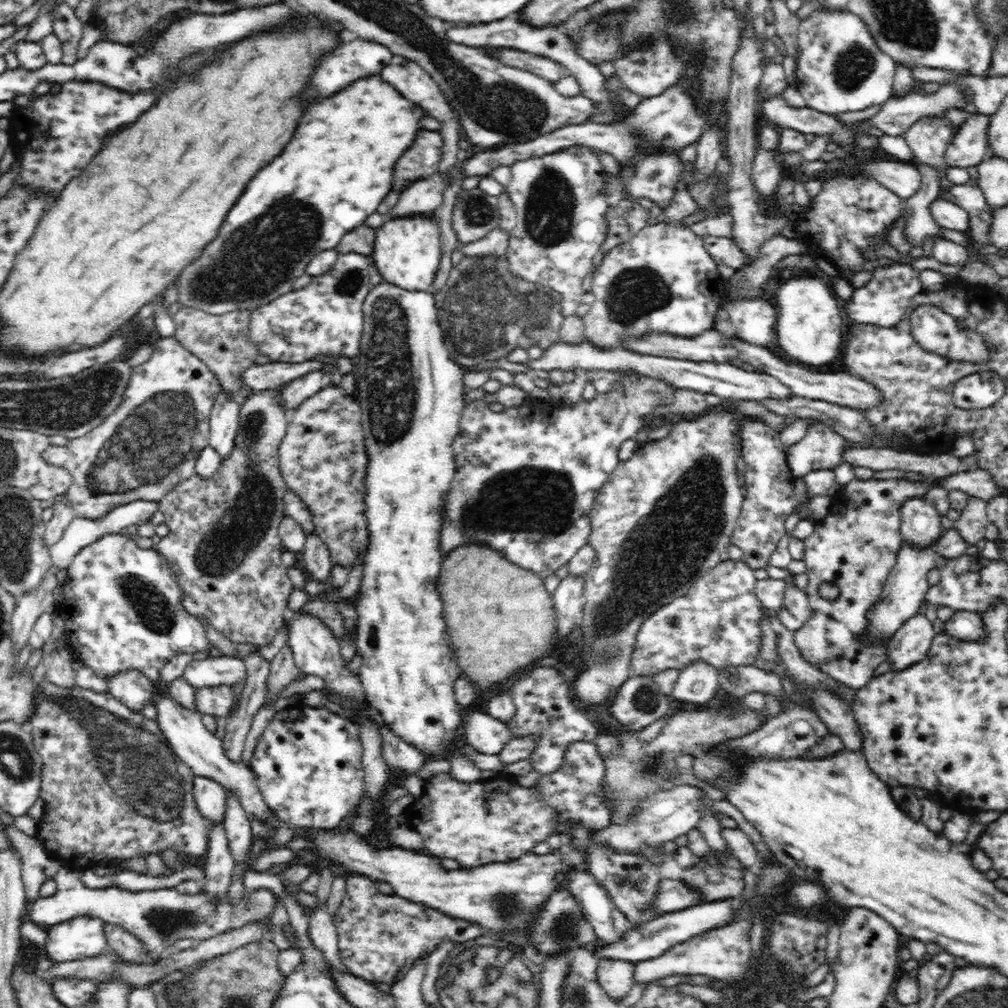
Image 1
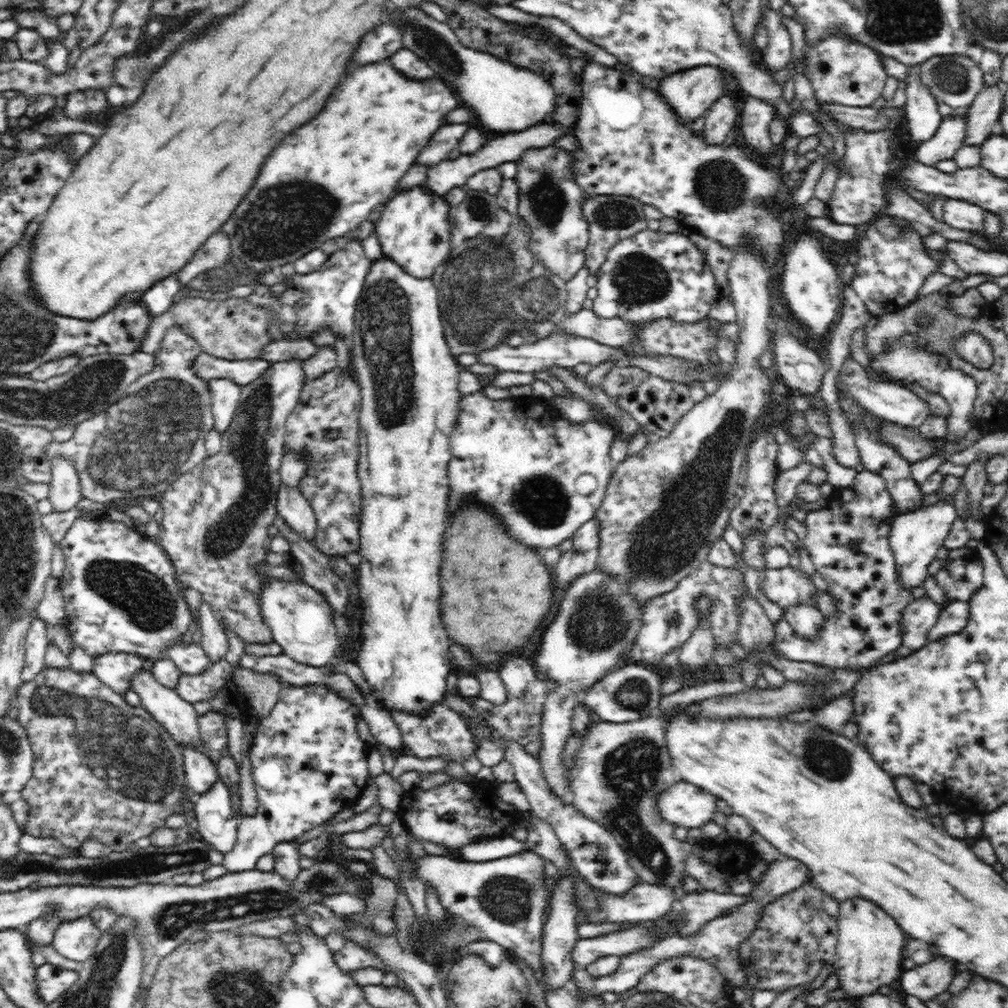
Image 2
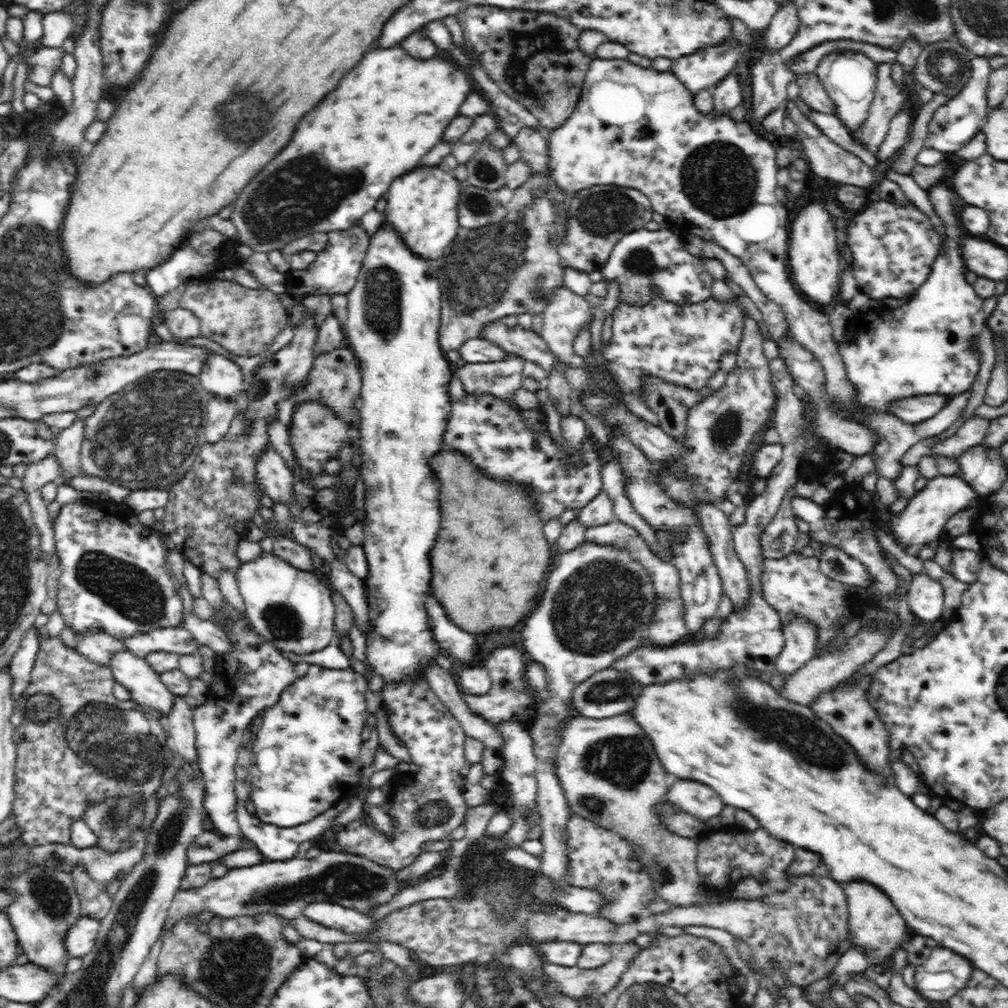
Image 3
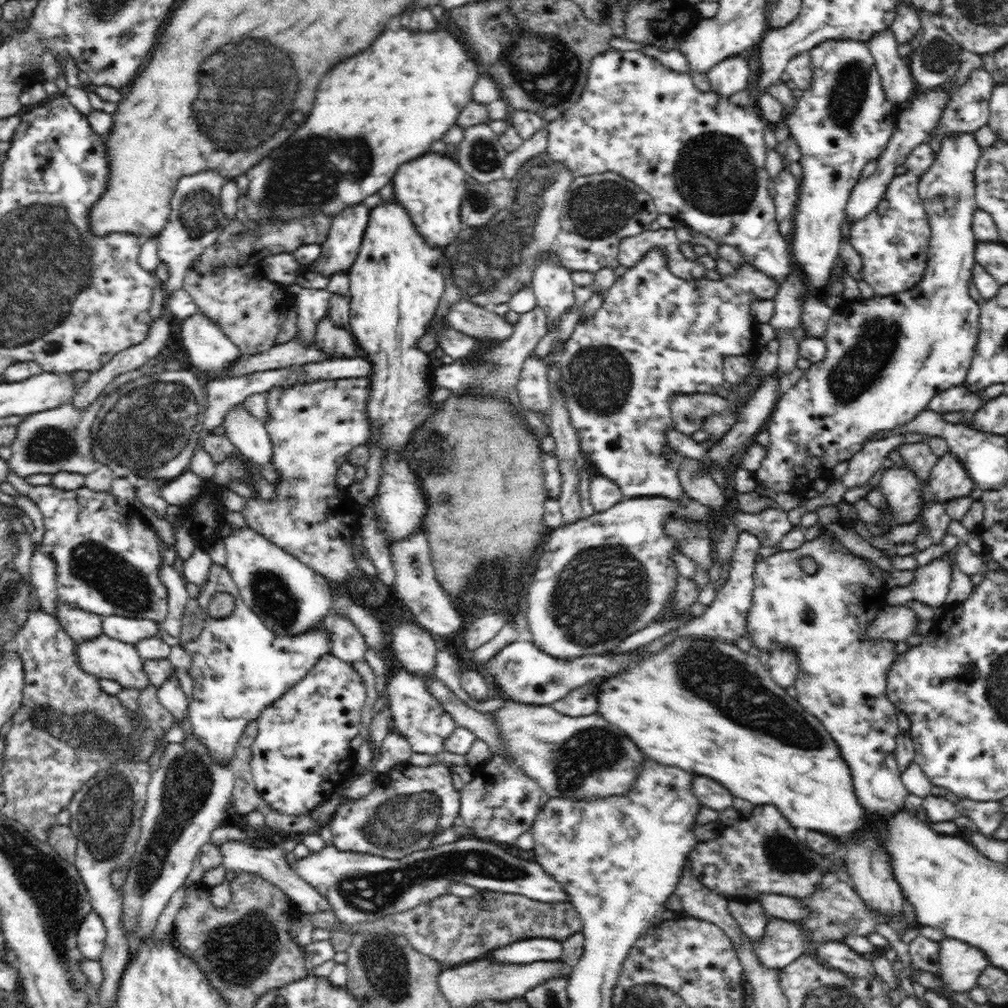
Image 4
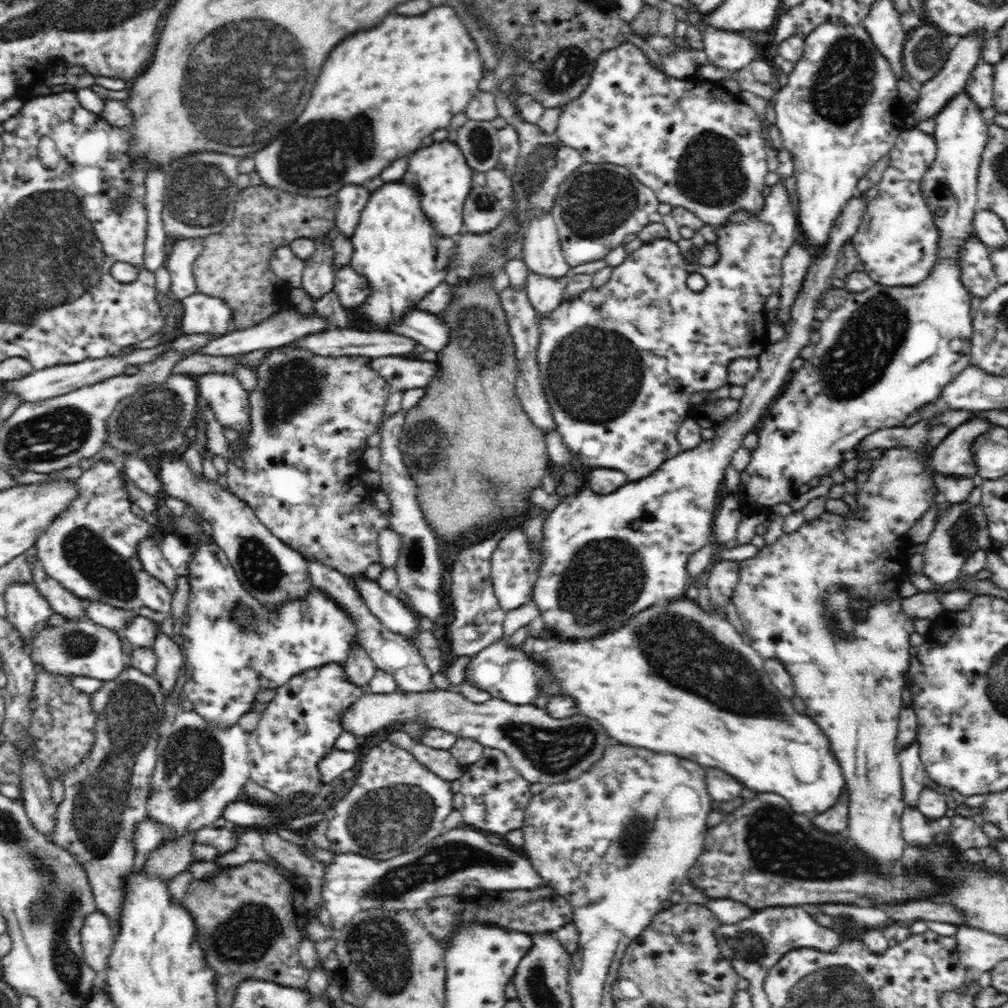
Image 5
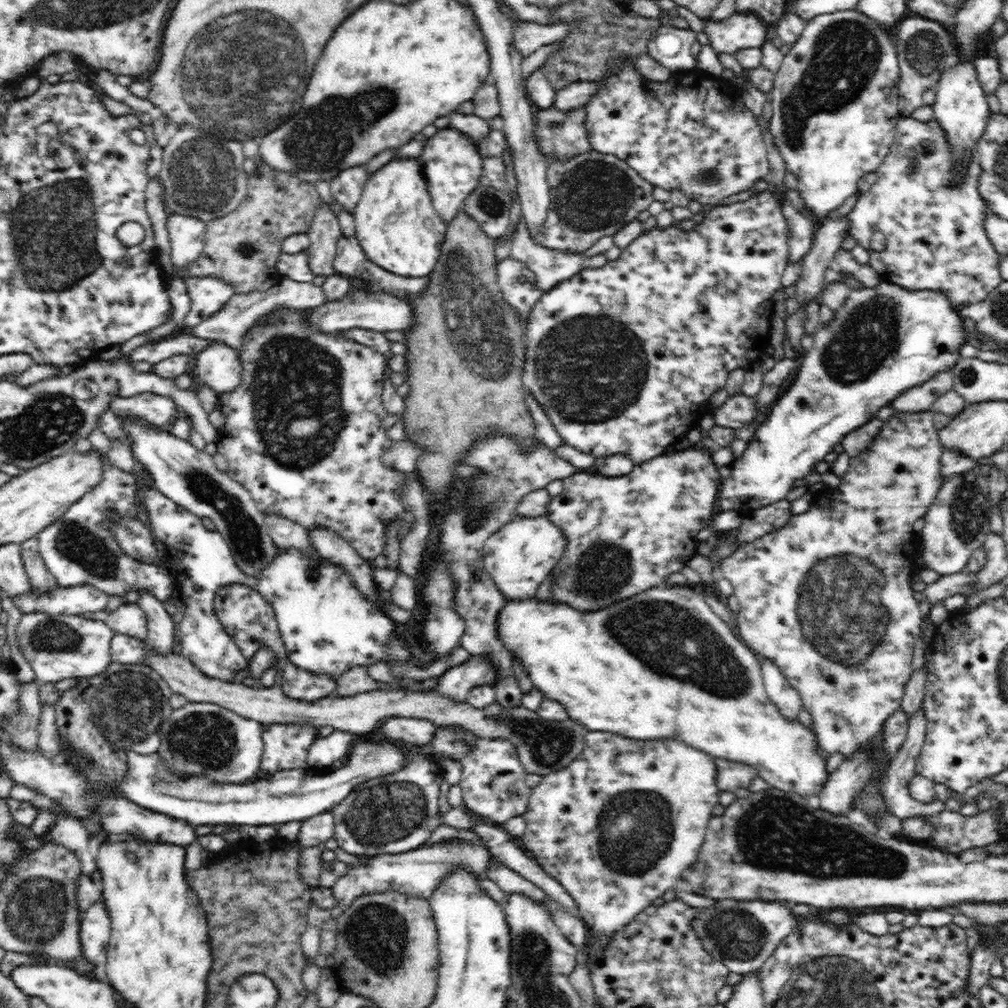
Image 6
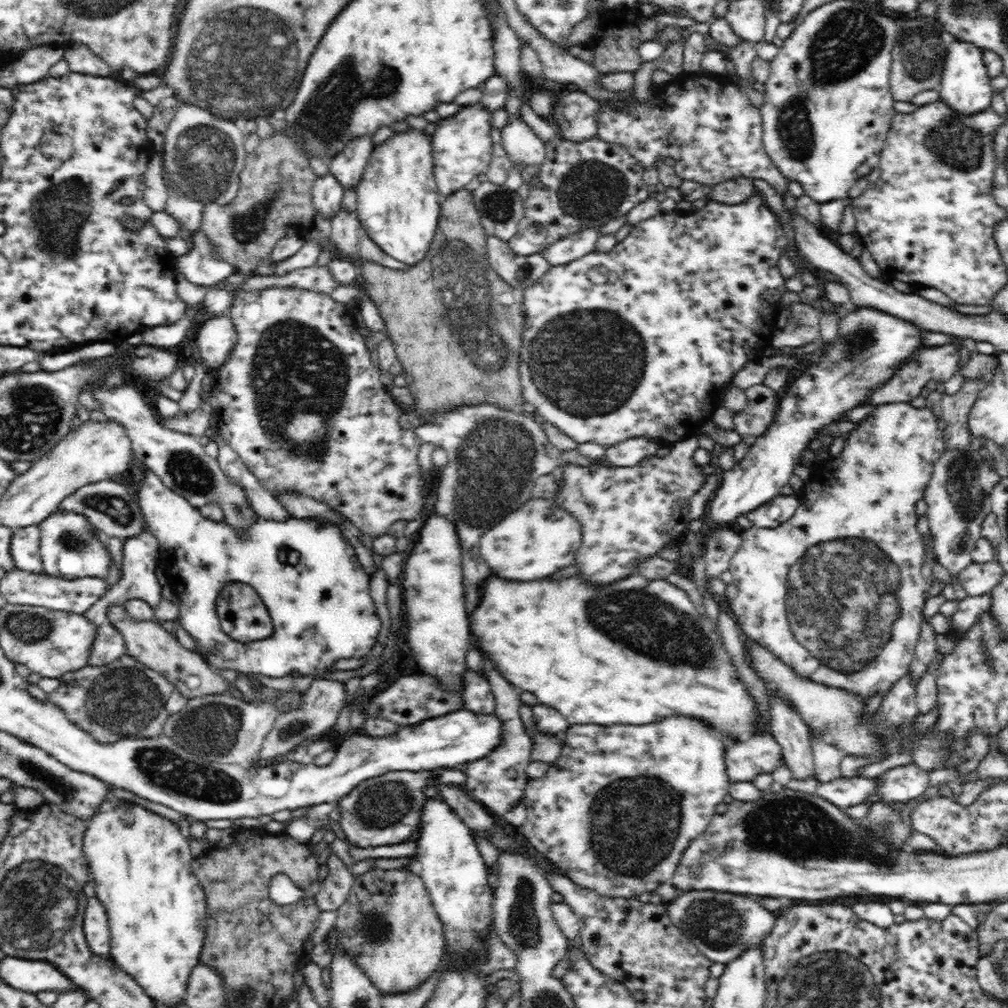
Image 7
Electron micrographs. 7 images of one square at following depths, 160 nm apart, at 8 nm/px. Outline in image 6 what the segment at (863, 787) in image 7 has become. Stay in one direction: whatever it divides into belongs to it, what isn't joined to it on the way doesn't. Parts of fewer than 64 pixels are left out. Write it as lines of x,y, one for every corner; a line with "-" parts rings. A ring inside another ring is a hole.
921,706
921,708
910,717
906,740
901,744
900,750
898,750
895,757
889,762
888,768
884,770
883,776
877,783
877,788
879,788
877,792
884,797
887,808
899,819
932,816
932,814
938,814
938,812
942,812
942,810
945,809
945,804
942,801
936,800
932,804
926,805
910,795
909,785
912,778
918,773
919,754
924,742
926,742
925,734
927,724
928,721
926,721
926,715
924,715

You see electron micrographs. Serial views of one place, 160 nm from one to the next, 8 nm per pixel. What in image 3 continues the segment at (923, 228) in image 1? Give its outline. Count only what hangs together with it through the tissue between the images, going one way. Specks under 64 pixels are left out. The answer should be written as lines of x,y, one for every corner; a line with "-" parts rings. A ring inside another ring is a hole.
986,57
973,58
970,61
971,79
967,82
967,85
962,87
959,95
950,98
936,109
928,127
926,147
933,148
941,153
955,153
967,142
970,142
976,134
982,132
989,112
988,103
985,102
987,99
985,92
987,91
990,74
993,71
988,59

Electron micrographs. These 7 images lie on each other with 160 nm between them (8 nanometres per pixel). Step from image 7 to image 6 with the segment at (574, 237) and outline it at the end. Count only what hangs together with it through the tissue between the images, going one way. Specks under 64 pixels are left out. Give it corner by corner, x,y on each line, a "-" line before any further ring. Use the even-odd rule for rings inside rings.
524,220
518,221
509,256
531,269
537,287
543,293
558,286
558,282
570,280
574,274
578,274
584,262
582,252
572,254
535,244

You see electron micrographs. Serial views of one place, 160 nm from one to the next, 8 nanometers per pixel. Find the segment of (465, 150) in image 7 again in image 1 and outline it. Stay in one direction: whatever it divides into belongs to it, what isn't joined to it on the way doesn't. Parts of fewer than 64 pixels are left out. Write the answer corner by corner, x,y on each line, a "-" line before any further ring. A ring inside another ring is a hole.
433,214
416,217
385,218
384,224
375,230
375,246
371,254
380,276
390,284
395,284
402,290
417,290
429,292
432,290
441,259
440,222

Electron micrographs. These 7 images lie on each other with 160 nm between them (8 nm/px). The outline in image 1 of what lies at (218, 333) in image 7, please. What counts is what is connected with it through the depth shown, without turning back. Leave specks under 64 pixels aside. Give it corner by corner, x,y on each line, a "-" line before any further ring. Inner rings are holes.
314,532
306,535
305,547
300,555
301,567
307,577
314,580
326,580
335,565
330,559
328,547

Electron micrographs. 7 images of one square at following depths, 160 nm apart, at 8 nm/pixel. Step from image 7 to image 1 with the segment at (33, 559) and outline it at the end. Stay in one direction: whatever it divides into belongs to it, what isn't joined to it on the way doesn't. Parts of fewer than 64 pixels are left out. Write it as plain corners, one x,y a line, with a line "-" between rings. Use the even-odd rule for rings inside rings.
134,669
115,675
107,683
112,697
138,713
142,713
146,706
154,705
154,696
159,692
156,684

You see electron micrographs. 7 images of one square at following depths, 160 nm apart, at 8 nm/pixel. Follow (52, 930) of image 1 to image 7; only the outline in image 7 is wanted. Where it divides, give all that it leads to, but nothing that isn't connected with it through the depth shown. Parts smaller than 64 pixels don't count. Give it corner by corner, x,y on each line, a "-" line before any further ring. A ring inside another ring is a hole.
97,897
87,900
83,930
89,949
98,956
108,957
110,946
109,920
105,906

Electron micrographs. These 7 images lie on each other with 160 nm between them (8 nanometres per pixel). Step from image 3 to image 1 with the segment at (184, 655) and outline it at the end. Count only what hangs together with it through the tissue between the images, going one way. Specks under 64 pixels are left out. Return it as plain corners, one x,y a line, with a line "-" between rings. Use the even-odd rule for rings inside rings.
218,653
208,655
205,660
193,660
184,670
183,678
194,689
228,686
247,682
247,667
244,660
230,658

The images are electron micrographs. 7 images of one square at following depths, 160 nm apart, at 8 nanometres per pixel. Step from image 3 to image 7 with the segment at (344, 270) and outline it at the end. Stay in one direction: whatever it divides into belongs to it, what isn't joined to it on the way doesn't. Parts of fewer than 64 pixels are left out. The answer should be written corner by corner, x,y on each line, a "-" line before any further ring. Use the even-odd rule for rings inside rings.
356,136
352,138
342,152
328,161
330,175
338,179
344,191
357,189
362,181
363,173
368,165
373,150
372,136

